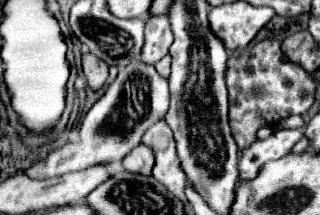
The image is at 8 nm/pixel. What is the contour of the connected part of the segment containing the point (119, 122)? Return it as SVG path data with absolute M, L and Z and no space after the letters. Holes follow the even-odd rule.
M134 61L118 73L114 83L86 113L80 125L78 145L68 147L68 143L64 143L56 149L50 149L44 159L34 161L24 173L30 175L32 179L50 179L72 171L82 171L98 163L108 165L108 163L122 161L130 153L130 149L140 143L146 129L156 121L164 119L168 111L168 101L170 101L170 93L168 93L166 79L162 79L152 65ZM108 129L126 129L126 131L108 131Z

